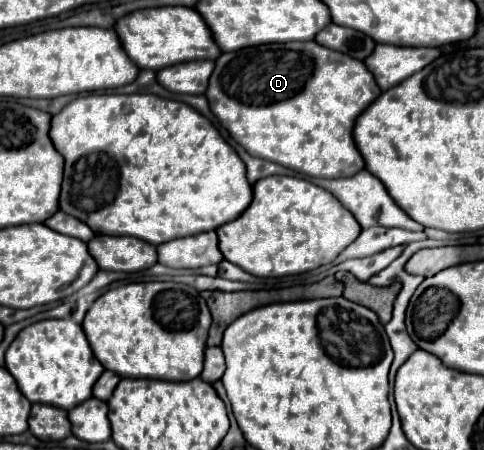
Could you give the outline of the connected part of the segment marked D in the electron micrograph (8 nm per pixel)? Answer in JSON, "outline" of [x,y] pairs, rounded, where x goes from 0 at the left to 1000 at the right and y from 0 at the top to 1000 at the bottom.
{"outline":[[[599,91],[459,118],[446,131],[426,220],[459,282],[467,282],[479,309],[517,344],[566,358],[636,393],[694,398],[727,393],[756,371],[752,349],[731,318],[727,287],[740,256],[769,233],[785,207],[785,193],[748,136],[682,113],[653,91]]]}

